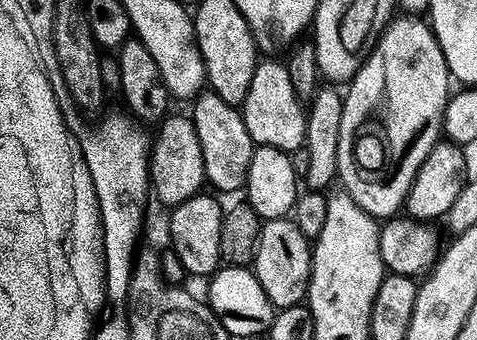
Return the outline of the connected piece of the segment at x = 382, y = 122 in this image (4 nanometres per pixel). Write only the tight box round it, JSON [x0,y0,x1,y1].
[336,17,450,221]

